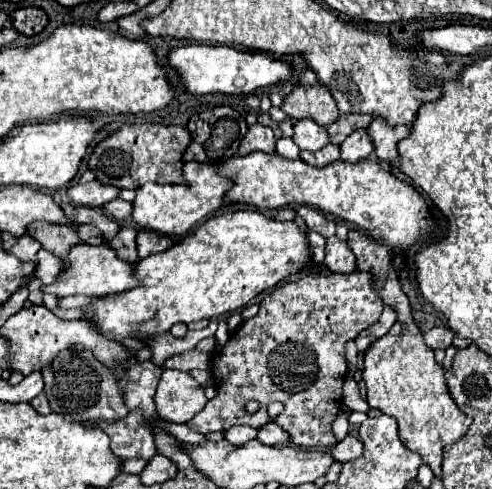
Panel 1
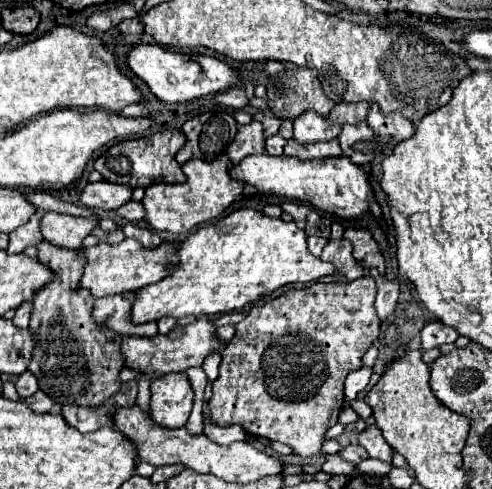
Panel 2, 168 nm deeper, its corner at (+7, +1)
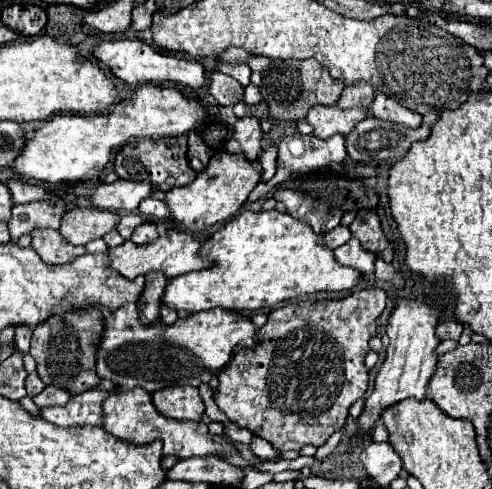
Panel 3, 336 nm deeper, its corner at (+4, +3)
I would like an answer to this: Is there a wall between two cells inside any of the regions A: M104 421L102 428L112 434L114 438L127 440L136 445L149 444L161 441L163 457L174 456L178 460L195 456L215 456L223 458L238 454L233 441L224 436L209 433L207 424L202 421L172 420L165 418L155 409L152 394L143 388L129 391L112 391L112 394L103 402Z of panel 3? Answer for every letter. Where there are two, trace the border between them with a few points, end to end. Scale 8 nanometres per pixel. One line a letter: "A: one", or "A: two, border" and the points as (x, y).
A: one

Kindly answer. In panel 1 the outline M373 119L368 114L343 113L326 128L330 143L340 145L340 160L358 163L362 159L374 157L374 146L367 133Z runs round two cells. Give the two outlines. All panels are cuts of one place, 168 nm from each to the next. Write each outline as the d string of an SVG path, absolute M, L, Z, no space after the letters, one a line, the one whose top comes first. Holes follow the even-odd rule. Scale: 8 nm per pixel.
M343 113L339 119L326 128L331 144L340 145L356 129L368 128L373 121L372 115L359 113Z
M367 128L356 129L341 143L340 160L346 163L358 163L370 157L374 157L374 146Z

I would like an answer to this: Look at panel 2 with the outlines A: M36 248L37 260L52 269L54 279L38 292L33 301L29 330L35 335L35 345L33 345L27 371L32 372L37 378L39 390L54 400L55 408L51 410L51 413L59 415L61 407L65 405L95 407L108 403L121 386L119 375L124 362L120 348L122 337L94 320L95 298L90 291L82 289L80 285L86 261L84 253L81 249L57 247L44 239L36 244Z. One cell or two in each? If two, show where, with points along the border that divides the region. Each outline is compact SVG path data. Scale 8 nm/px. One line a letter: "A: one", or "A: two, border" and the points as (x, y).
A: one

